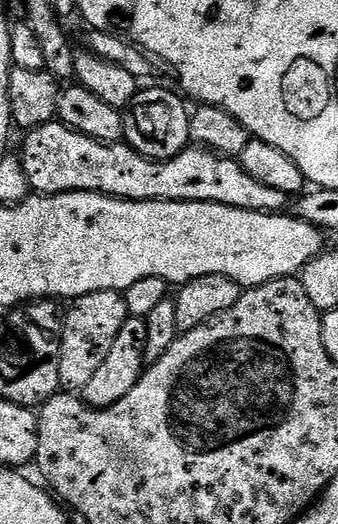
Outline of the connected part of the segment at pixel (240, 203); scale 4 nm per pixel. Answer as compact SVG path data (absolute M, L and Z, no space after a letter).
M59 121L43 123L40 127L34 127L31 131L27 132L23 138L24 148L19 148L18 154L22 161L22 165L24 166L26 177L28 178L29 188L31 188L33 192L41 195L61 195L67 191L97 191L99 195L111 195L114 199L172 199L175 203L221 203L227 207L237 207L238 209L246 209L247 211L266 211L269 213L283 212L285 208L287 208L284 206L286 206L287 203L289 206L290 203L289 195L282 193L278 189L270 189L266 185L262 185L256 181L254 177L250 177L250 173L246 173L246 169L235 158L226 155L218 155L214 151L197 147L195 145L185 147L182 153L178 153L172 159L147 159L142 153L138 153L133 147L129 147L127 142L103 143L97 139L86 137L82 133L70 129L67 125Z

